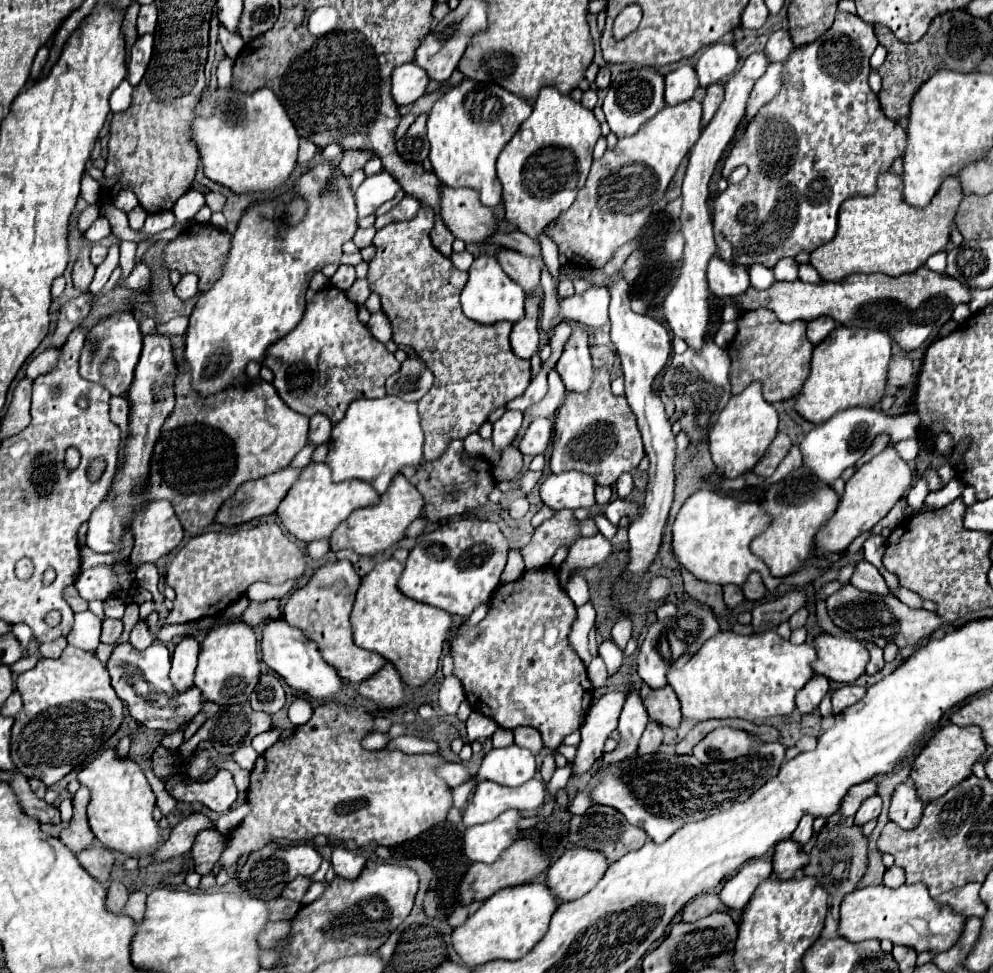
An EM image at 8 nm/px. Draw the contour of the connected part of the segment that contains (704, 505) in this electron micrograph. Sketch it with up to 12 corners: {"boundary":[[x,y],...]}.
{"boundary":[[700,489],[672,525],[680,567],[706,583],[742,585],[768,527],[758,503]]}

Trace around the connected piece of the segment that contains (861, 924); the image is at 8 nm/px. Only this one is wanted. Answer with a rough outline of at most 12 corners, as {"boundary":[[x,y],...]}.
{"boundary":[[920,883],[854,889],[838,933],[942,953],[964,921]]}

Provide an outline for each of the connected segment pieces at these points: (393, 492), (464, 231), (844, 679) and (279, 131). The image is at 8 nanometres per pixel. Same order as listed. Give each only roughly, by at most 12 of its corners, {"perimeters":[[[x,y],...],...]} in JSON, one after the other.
{"perimeters":[[[396,475],[378,505],[356,509],[330,537],[374,555],[402,539],[424,501]],[[440,185],[440,217],[464,243],[496,229],[474,189]],[[850,637],[814,639],[816,675],[854,683],[868,651]],[[204,87],[192,143],[234,193],[274,191],[298,133],[268,89]]]}

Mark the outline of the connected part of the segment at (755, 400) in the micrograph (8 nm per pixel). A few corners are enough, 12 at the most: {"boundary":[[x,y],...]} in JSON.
{"boundary":[[760,383],[732,395],[710,455],[726,479],[750,471],[778,433]]}

